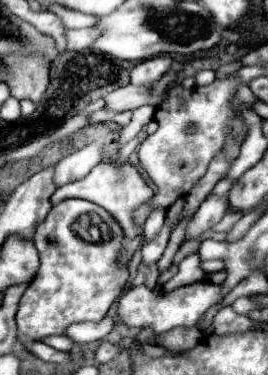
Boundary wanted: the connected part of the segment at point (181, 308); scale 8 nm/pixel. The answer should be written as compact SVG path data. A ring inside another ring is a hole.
M210 280L180 286L180 288L170 290L170 292L162 292L160 296L154 296L150 288L134 286L126 294L120 296L118 316L126 326L136 326L136 328L150 326L156 332L166 332L166 330L176 328L176 326L196 326L196 322L202 318L202 314L220 300L222 300L220 286L216 286Z

